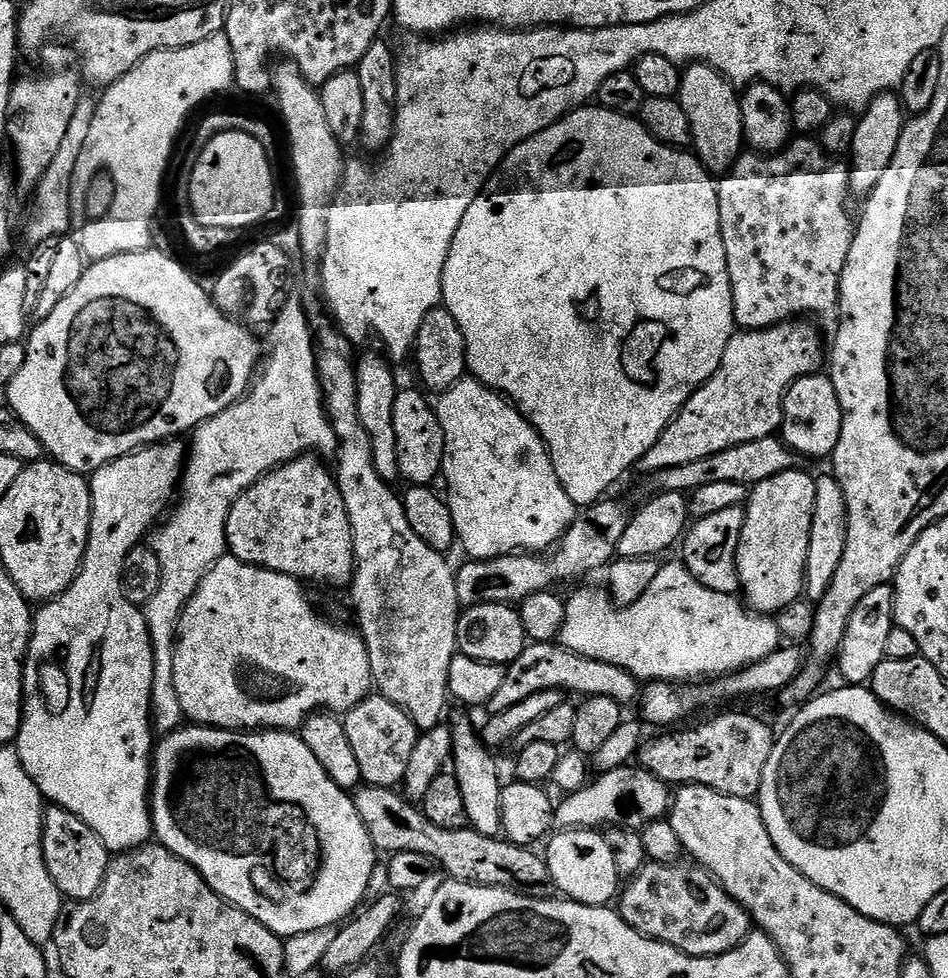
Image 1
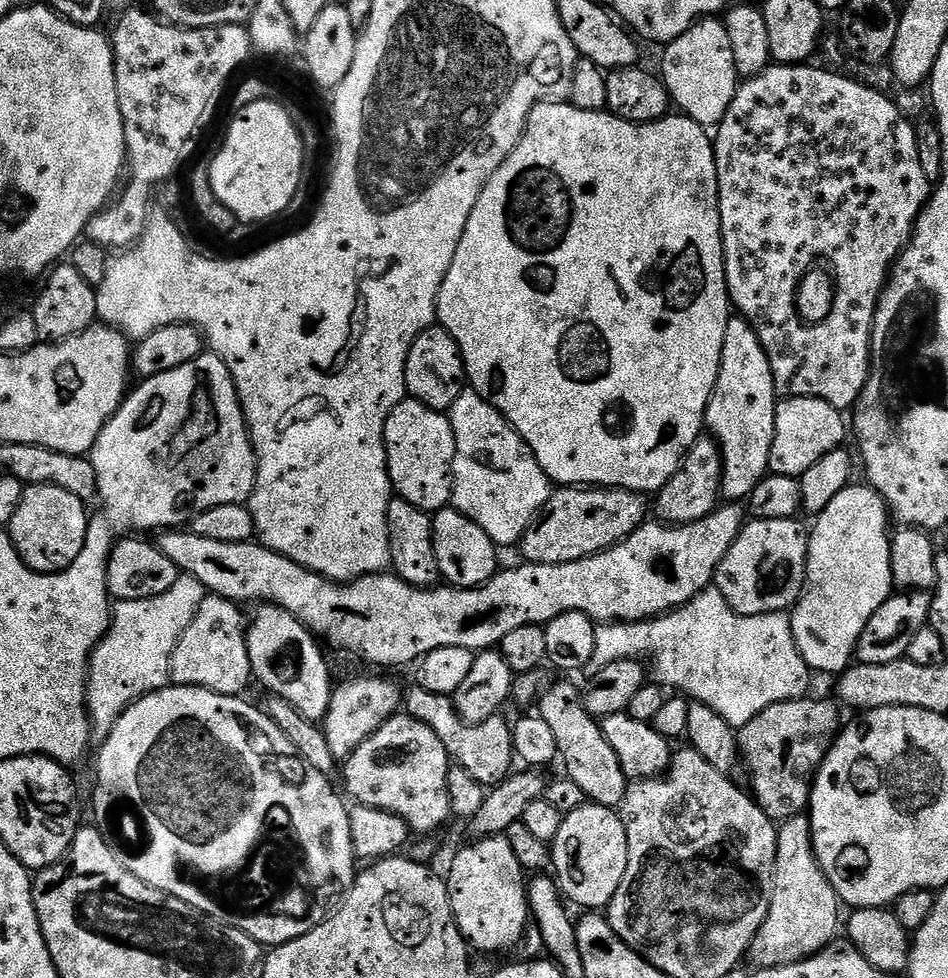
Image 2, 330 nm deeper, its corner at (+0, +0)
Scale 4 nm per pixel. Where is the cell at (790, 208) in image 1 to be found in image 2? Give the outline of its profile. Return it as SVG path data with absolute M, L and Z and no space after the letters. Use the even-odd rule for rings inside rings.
M773 63L762 74L747 77L737 87L734 102L730 102L730 110L726 110L726 114L715 129L712 149L716 155L718 170L724 269L731 307L750 322L754 334L758 334L758 342L762 342L762 350L766 350L766 358L770 358L770 370L774 374L777 397L818 398L830 402L830 406L835 408L852 410L855 409L856 401L860 399L872 369L872 327L876 317L876 304L884 293L885 284L888 283L888 273L911 240L916 219L928 203L930 183L918 160L917 129L913 121L900 111L891 95L883 96L878 89L867 88L866 85L859 84L848 76L839 76L836 72L812 67L811 63ZM823 256L826 263L832 264L830 283L833 286L833 301L828 305L826 314L822 314L822 318L812 324L811 317L806 315L804 301L800 297L802 292L800 283L803 282L804 275L811 270L812 260L820 260Z

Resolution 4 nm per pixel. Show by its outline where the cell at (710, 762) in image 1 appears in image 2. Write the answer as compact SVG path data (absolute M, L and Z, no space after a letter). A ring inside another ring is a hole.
M801 698L778 702L758 714L744 728L739 729L739 759L748 771L752 783L751 795L756 805L773 822L783 822L801 815L812 799L812 781L822 766L826 754L840 735L841 709L828 700Z

